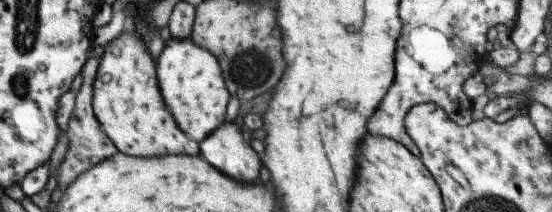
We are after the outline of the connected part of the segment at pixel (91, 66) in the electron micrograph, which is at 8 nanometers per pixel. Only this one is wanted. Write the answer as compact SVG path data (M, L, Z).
M88 56L88 59L80 69L81 85L75 95L74 107L68 118L66 130L63 133L68 139L67 148L59 166L53 171L61 194L63 194L63 188L65 188L69 182L73 182L79 174L87 172L91 166L95 166L95 164L99 164L101 160L107 160L107 158L111 158L113 154L118 153L117 148L113 146L111 140L109 140L101 130L92 110L92 84L97 67L98 58Z

